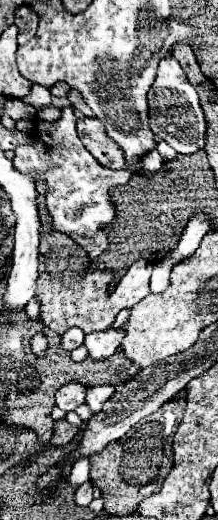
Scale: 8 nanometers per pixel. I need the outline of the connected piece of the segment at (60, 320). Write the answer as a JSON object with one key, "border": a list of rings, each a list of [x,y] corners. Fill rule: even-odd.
{"border":[[[38,180],[38,186],[42,186],[42,198],[38,198],[38,204],[42,204],[40,208],[40,216],[42,216],[42,230],[40,230],[40,252],[48,252],[48,260],[40,260],[40,276],[37,279],[36,296],[42,302],[40,308],[40,318],[42,322],[52,328],[58,334],[64,334],[68,328],[82,328],[84,334],[90,334],[94,330],[106,330],[112,326],[116,314],[118,314],[118,306],[134,306],[136,302],[140,302],[146,294],[150,294],[150,272],[152,272],[152,264],[146,260],[136,262],[134,266],[130,266],[126,278],[122,278],[122,282],[116,286],[116,290],[108,296],[108,286],[112,284],[114,276],[112,272],[104,266],[104,264],[94,264],[86,250],[76,244],[70,236],[66,234],[58,234],[52,230],[50,226],[50,216],[46,214],[46,184],[42,180]]]}

